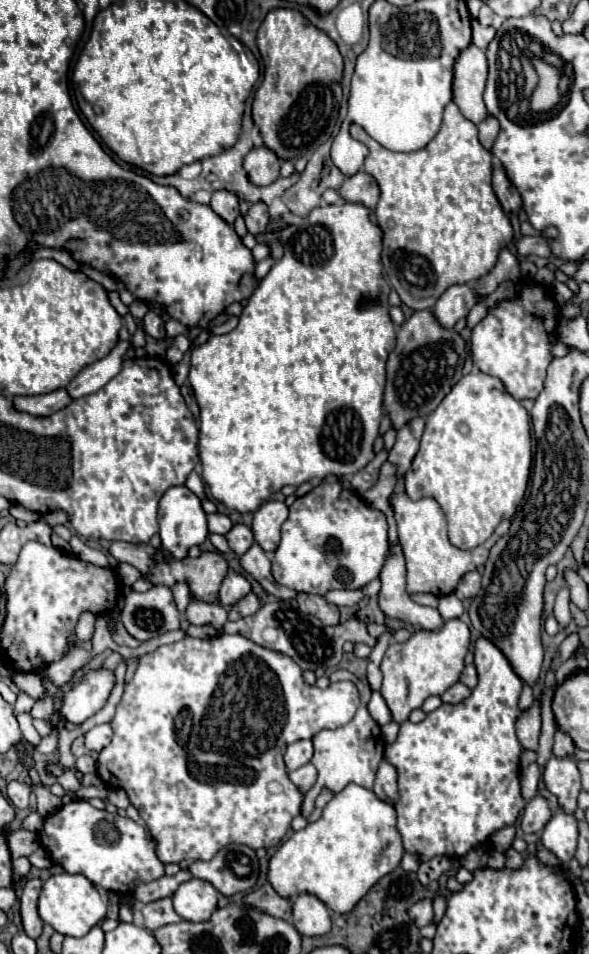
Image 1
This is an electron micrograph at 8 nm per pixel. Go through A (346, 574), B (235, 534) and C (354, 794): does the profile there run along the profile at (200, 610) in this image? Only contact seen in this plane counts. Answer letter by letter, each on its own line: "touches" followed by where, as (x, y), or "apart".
A: apart
B: apart
C: apart

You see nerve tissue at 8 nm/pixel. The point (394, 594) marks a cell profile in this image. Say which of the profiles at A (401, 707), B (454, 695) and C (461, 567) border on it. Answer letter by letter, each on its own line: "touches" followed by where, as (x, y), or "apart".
A: touches (432, 629)
B: apart
C: touches (405, 569)

